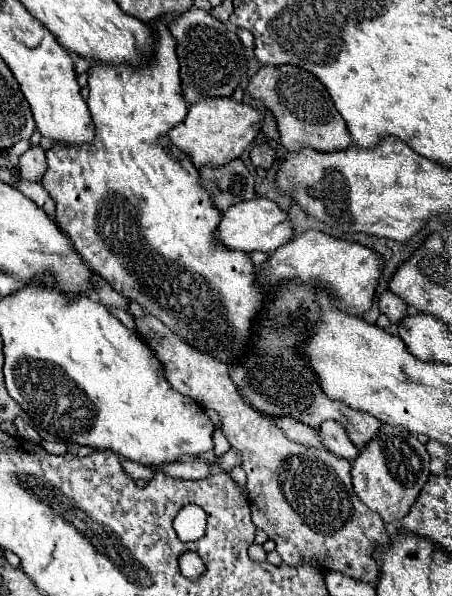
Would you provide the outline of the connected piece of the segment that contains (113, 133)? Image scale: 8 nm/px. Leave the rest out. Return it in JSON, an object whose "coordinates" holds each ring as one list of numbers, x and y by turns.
{"coordinates":[[159,20,153,26,153,50,149,52,147,60,143,66,131,66,131,64,119,64,119,66,111,66,111,64,103,64,103,62,93,62,89,74,89,110,91,110,91,118,95,124,95,138,89,144,63,144,63,142,53,142,53,146,45,152,47,156,47,172,41,180,43,188,49,192,49,196,55,200,57,204,57,222,63,228,63,232,69,236,73,248,79,252,79,256,89,262,89,266,101,274,119,294,123,294,129,300,137,300,141,304,141,308,153,316,157,316,161,322,165,322,167,326,171,326,183,340,187,340,193,348,203,350,207,354,211,354,213,358,221,360,221,362,231,362,233,358,237,358,239,354,243,354,245,346,247,346,247,338,252,334,253,316,263,308,263,300,265,300,265,290,259,288,255,284,255,270,251,266,251,260,245,252,231,252,225,250,223,246,215,246,213,244,213,232,219,224,221,212,213,208,209,194,201,188,199,184,199,174,197,170,191,166,191,162,187,158,183,158,183,154,179,154,177,148,173,148,167,142,167,132,171,128,175,128,179,122,185,120,187,116,187,104,183,100,181,94,181,80,179,80,179,60,177,60,177,52,175,52,175,40,171,38,169,32,169,24,165,20]]}

